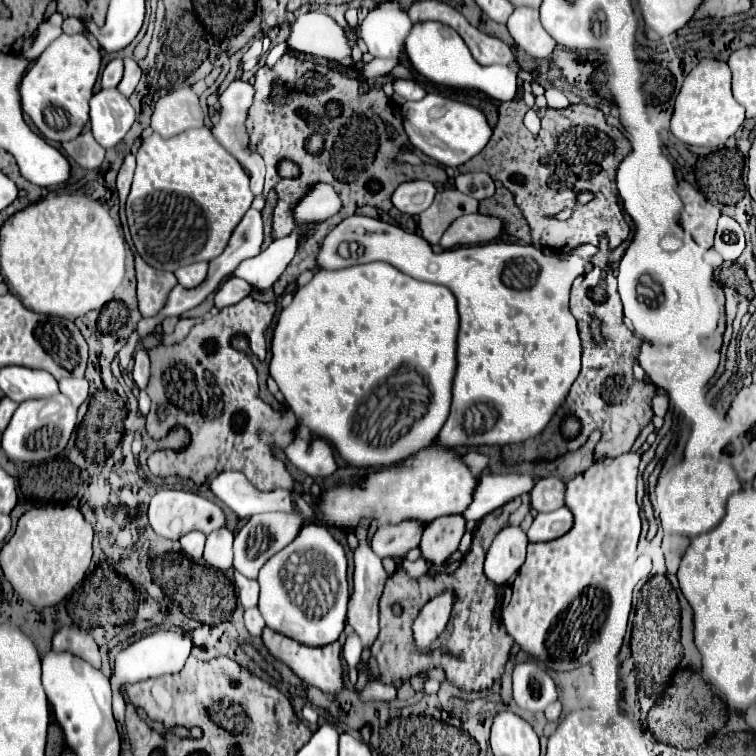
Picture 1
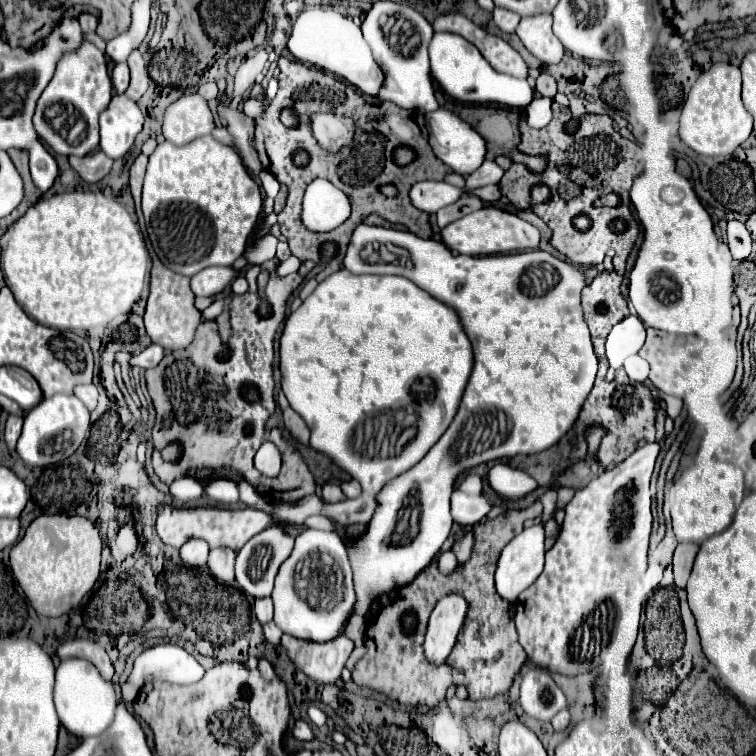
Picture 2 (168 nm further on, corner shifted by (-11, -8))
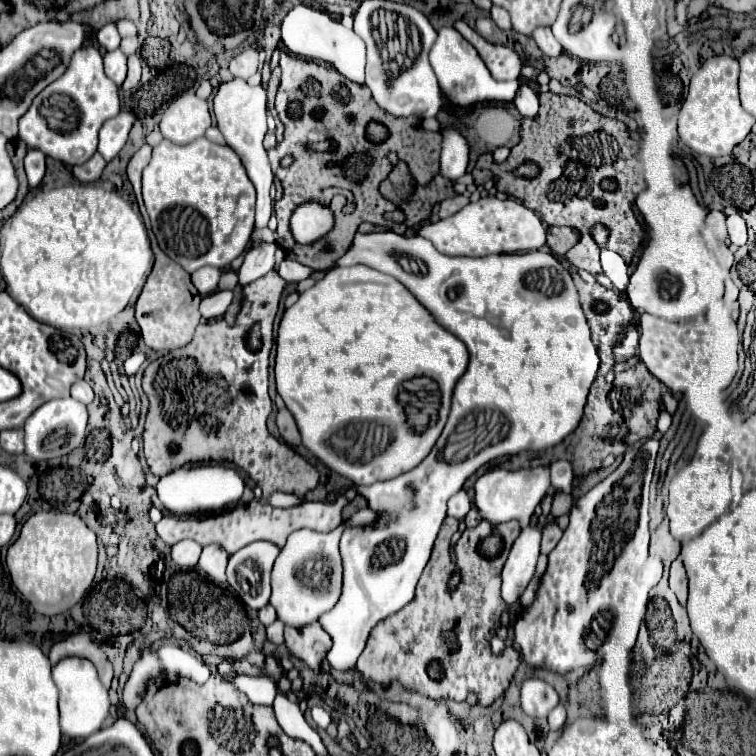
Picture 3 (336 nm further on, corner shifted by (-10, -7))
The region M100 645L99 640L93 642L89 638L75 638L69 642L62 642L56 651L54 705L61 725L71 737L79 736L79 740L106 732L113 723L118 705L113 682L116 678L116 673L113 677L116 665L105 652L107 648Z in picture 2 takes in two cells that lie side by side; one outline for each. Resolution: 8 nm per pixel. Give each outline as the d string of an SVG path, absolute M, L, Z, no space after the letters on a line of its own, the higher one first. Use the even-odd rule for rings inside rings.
M75 638L75 640L62 642L62 644L59 645L59 648L57 648L56 651L56 658L57 660L69 658L81 658L87 660L97 668L97 671L100 672L100 676L102 676L104 680L113 681L116 678L116 673L113 677L113 669L116 668L116 665L112 663L107 652L105 652L107 648L105 648L105 646L101 647L100 645L101 642L99 642L99 640L93 642L93 640L89 640L89 638Z
M81 658L57 660L55 667L53 696L61 725L79 740L102 735L113 723L118 705L115 682L104 680L93 664Z

